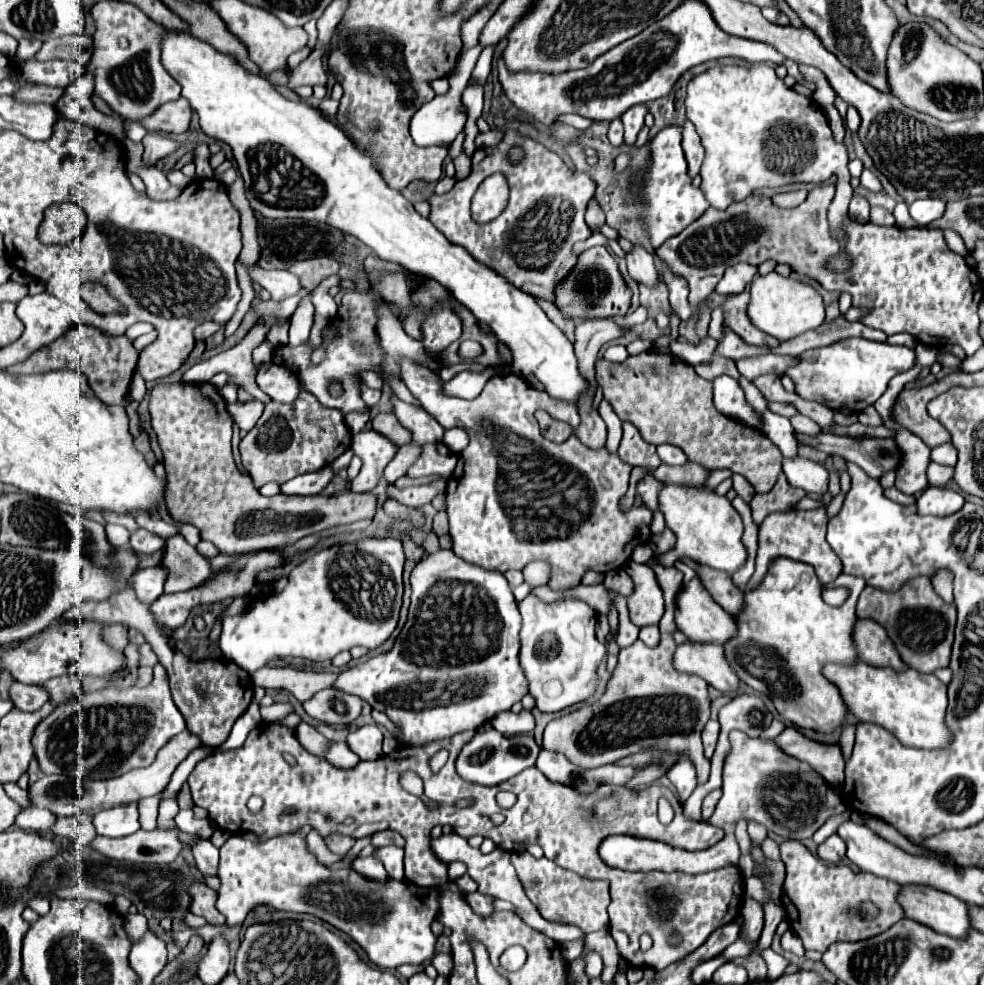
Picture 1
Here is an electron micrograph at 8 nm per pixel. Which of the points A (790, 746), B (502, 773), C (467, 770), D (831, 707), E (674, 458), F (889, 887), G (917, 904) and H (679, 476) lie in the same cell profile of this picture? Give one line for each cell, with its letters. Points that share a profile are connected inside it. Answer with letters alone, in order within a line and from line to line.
A
B C
D
E
F
G
H

